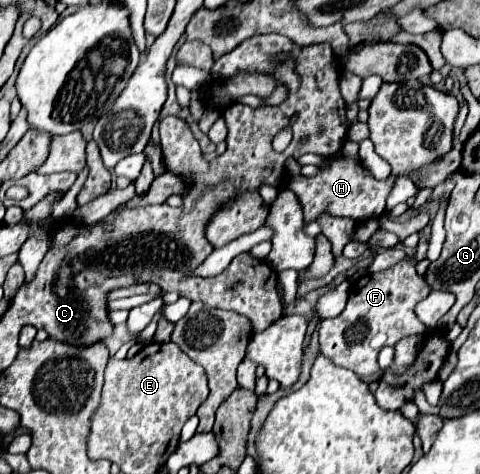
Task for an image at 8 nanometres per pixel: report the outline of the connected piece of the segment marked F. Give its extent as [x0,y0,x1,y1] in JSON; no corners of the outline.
[319,234,431,376]

